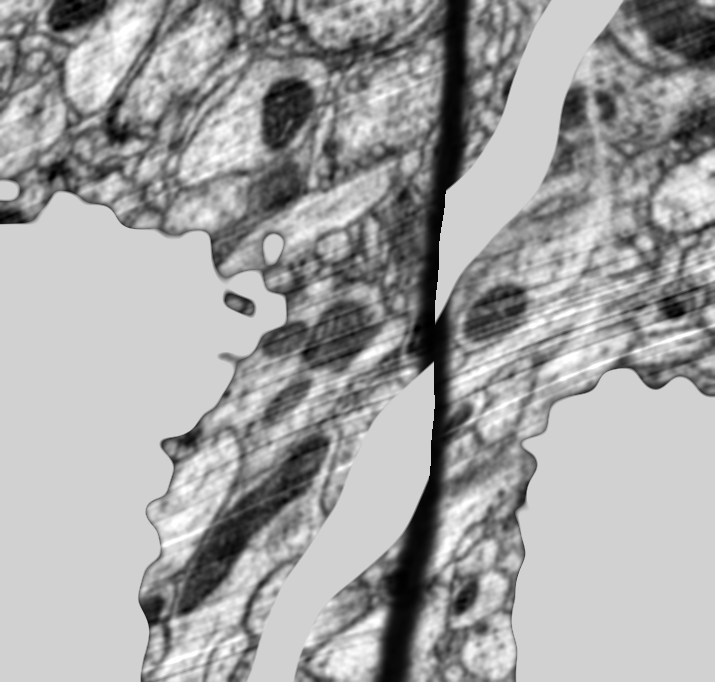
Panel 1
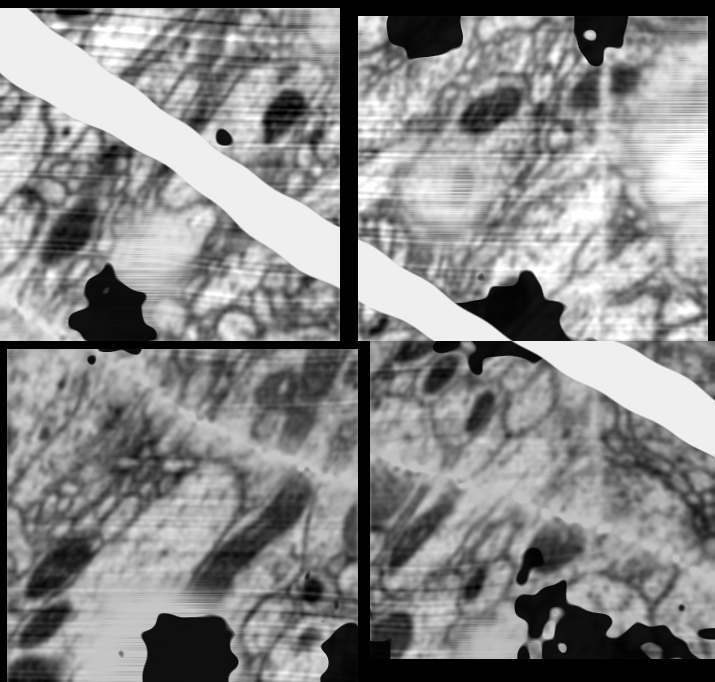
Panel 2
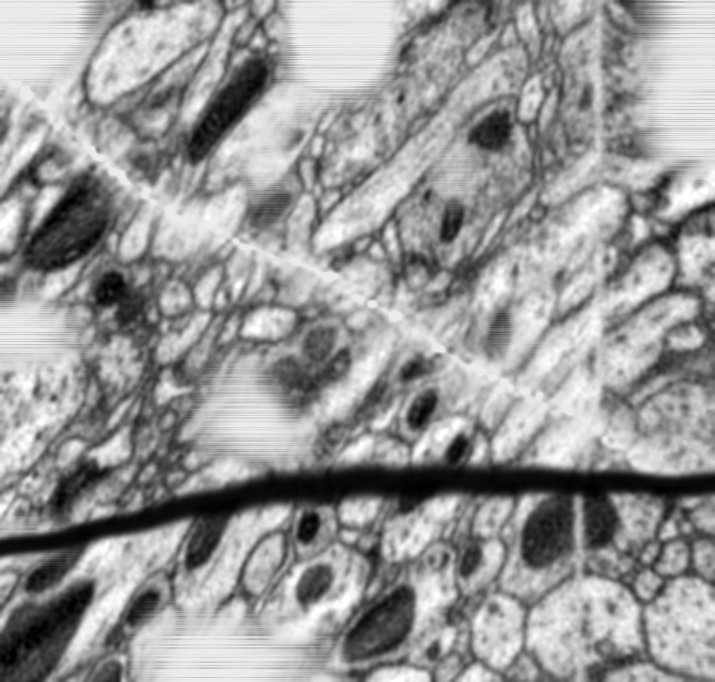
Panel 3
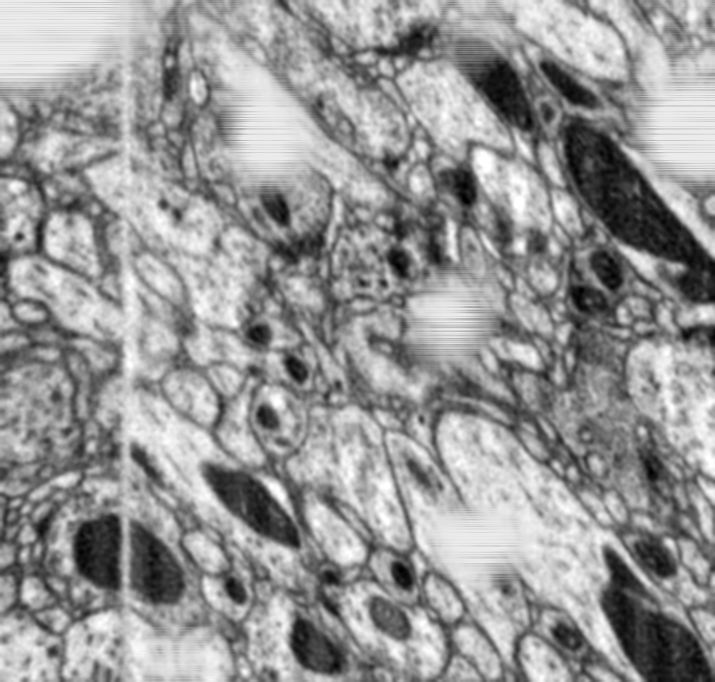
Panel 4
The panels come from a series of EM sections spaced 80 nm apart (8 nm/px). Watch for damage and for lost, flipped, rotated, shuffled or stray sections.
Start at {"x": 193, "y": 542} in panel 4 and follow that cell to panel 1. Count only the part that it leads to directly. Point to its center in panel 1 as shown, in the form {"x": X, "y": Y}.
{"x": 480, "y": 558}

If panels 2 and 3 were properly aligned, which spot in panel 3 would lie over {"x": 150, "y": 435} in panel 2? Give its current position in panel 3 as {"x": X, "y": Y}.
{"x": 160, "y": 431}

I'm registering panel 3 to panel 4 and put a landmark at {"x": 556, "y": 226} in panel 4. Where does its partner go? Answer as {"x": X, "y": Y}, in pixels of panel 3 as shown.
{"x": 153, "y": 237}

